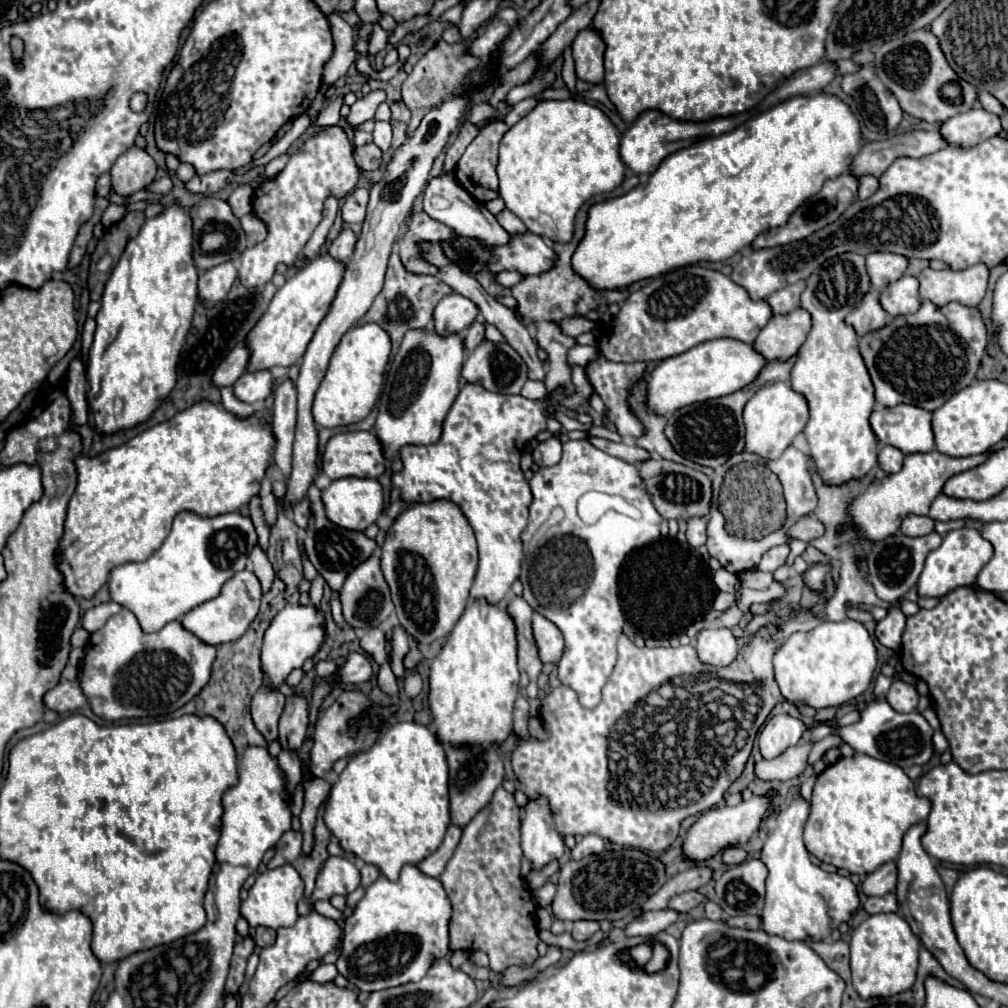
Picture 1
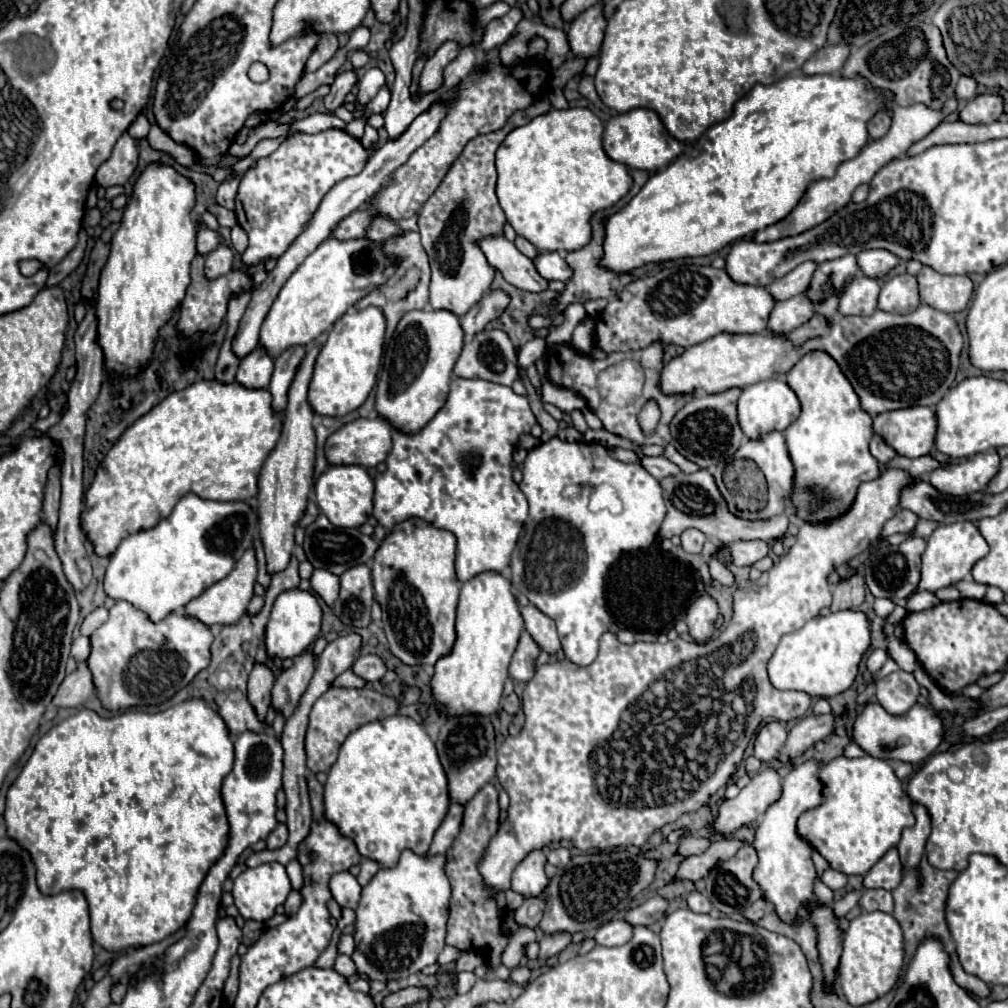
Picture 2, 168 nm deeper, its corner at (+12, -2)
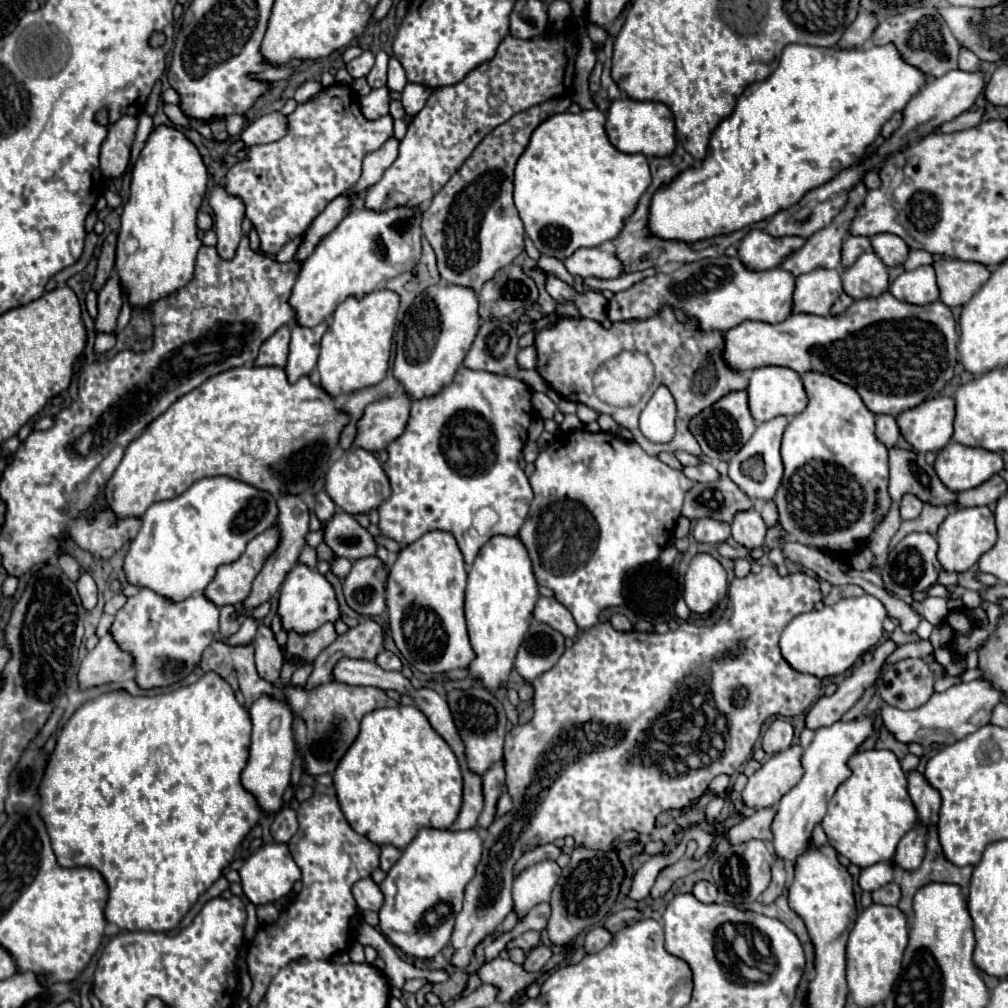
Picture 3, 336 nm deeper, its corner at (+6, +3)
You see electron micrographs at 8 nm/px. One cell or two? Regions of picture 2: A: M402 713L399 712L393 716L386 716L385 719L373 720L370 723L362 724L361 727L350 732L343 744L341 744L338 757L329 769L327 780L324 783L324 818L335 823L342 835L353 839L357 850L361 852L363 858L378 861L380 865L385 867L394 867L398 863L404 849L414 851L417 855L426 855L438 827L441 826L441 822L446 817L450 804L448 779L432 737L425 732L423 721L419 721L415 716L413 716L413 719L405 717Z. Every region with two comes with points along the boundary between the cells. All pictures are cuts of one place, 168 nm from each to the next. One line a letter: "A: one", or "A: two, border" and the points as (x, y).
A: one

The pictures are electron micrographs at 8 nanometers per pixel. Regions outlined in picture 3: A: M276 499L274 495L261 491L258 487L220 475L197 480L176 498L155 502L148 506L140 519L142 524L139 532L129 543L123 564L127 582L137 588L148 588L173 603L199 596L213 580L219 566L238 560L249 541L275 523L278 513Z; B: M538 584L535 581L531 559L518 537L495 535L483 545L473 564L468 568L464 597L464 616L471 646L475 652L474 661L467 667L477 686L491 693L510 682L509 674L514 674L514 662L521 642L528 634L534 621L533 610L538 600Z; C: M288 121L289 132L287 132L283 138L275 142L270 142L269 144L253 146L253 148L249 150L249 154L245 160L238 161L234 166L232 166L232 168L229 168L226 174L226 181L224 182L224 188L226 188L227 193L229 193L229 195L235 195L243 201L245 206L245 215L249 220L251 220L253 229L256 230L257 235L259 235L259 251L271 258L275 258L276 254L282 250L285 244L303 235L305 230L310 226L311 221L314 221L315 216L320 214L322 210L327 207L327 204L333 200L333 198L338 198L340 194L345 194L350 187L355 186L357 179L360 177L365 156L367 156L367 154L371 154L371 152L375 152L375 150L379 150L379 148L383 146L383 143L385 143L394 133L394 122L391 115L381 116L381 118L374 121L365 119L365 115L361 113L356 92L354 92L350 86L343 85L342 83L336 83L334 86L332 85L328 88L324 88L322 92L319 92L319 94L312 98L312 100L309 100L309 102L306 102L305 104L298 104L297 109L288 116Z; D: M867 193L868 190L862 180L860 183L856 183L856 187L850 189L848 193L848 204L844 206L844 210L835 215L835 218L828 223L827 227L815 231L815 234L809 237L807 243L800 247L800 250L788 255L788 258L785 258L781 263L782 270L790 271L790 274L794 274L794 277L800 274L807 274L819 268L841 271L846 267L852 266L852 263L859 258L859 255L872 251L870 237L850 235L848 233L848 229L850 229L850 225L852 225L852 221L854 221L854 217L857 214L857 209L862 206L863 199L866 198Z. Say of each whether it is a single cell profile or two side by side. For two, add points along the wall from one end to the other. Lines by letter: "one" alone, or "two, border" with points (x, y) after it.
A: one
B: one
C: one
D: two, border (848, 233), (841, 244), (841, 260), (839, 262), (841, 269)

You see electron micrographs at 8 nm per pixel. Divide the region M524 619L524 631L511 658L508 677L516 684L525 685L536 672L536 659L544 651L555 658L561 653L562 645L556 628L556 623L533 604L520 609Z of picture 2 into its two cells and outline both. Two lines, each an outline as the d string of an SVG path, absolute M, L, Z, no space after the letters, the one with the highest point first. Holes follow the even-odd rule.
M533 604L523 607L520 611L524 619L524 630L529 632L542 651L548 653L552 658L557 657L555 653L557 651L558 655L561 653L562 645L555 621Z
M527 630L522 631L517 649L510 661L508 677L513 679L516 684L520 684L519 681L522 681L521 684L525 685L535 676L535 660L539 657L541 651L529 632Z

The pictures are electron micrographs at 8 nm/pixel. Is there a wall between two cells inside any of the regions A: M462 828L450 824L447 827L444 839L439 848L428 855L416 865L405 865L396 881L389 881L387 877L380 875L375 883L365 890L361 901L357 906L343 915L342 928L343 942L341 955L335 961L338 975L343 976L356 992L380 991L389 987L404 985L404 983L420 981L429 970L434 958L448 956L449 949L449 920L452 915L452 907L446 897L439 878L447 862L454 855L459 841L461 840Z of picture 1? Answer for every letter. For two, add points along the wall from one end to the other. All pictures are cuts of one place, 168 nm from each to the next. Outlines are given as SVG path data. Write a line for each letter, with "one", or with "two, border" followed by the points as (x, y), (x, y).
A: two, border (416, 865), (426, 876), (437, 878)

